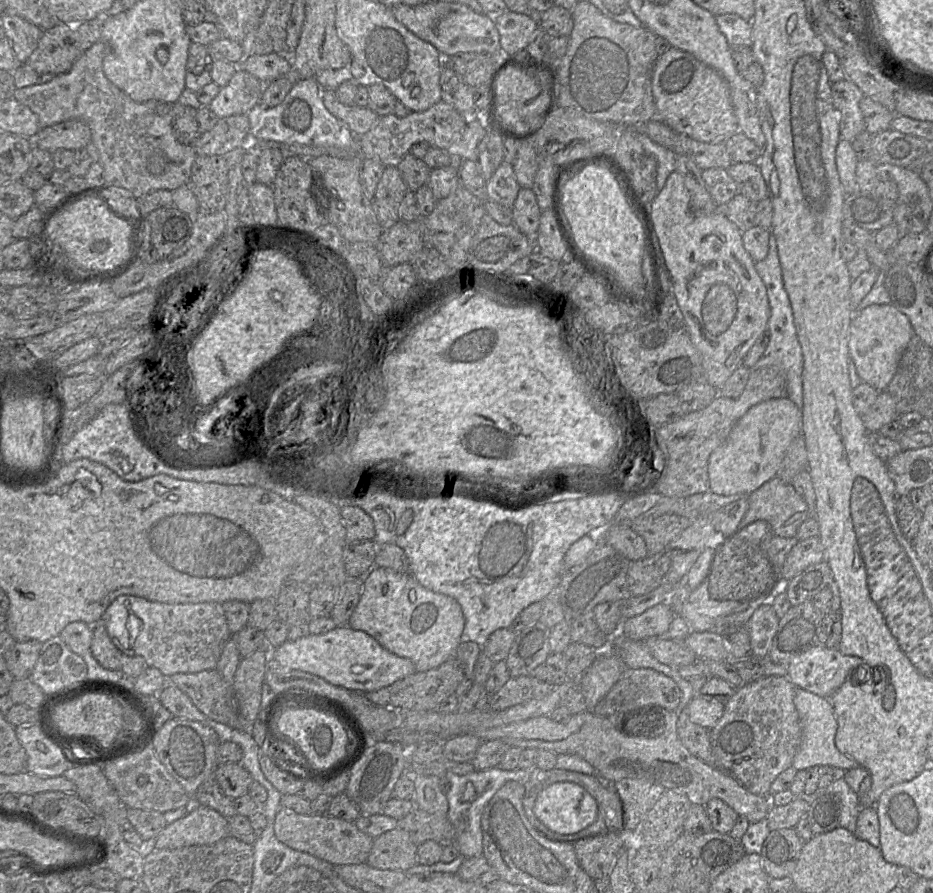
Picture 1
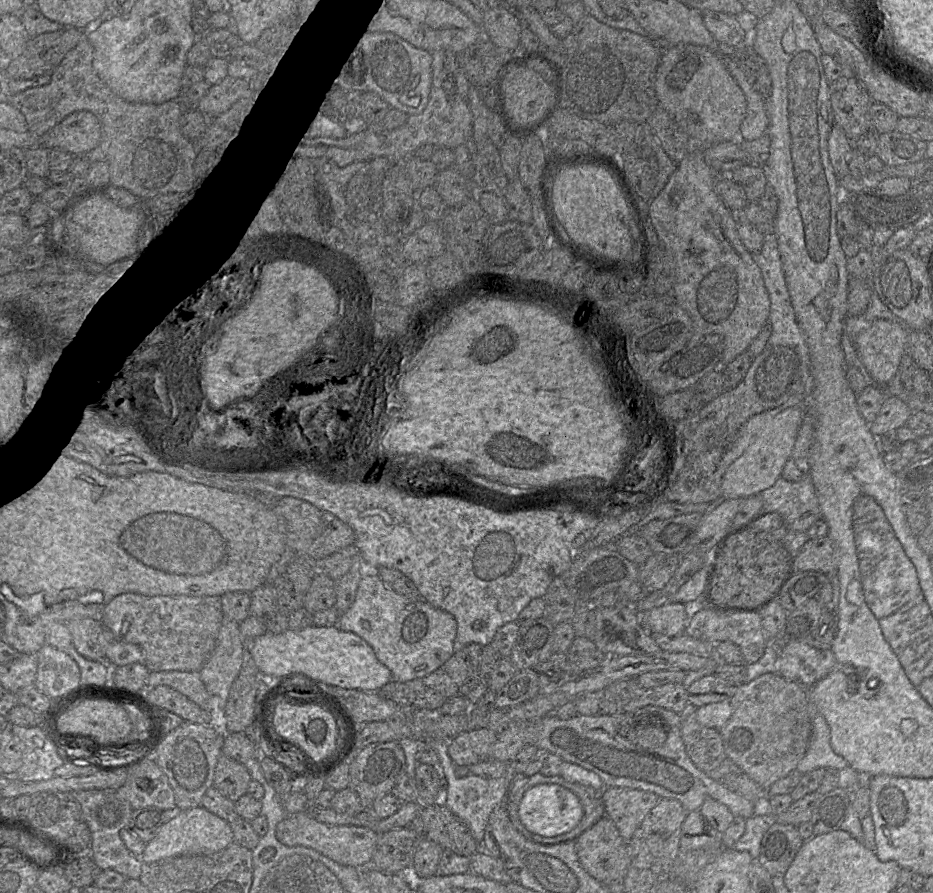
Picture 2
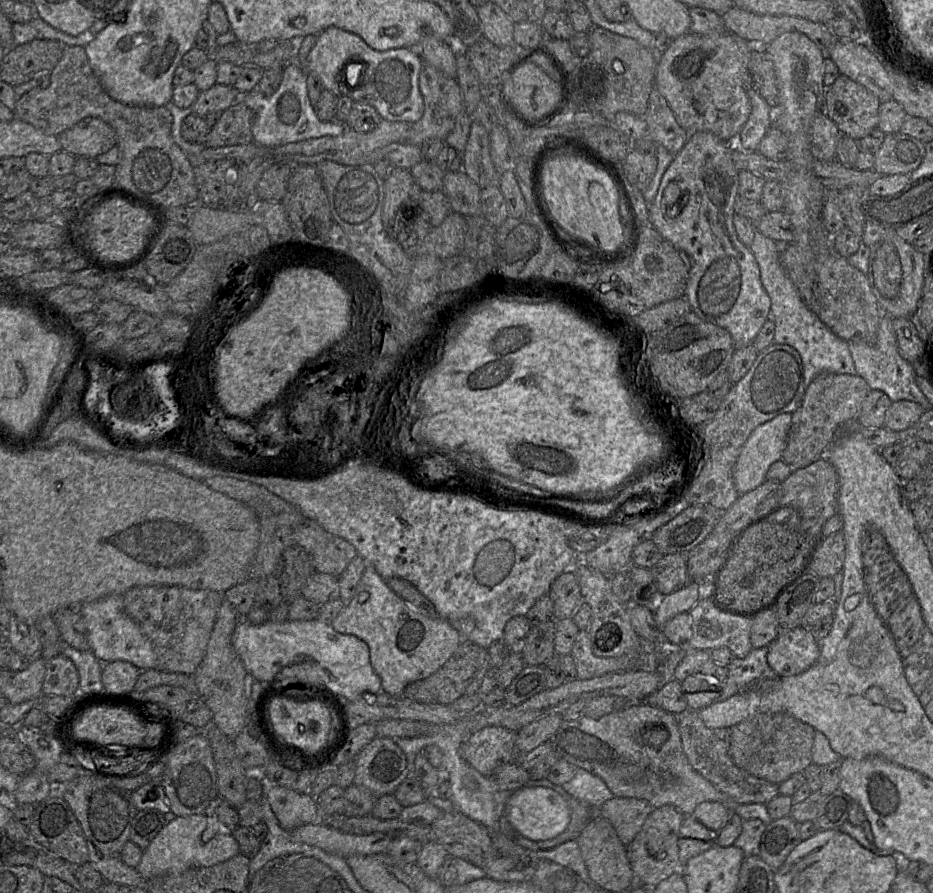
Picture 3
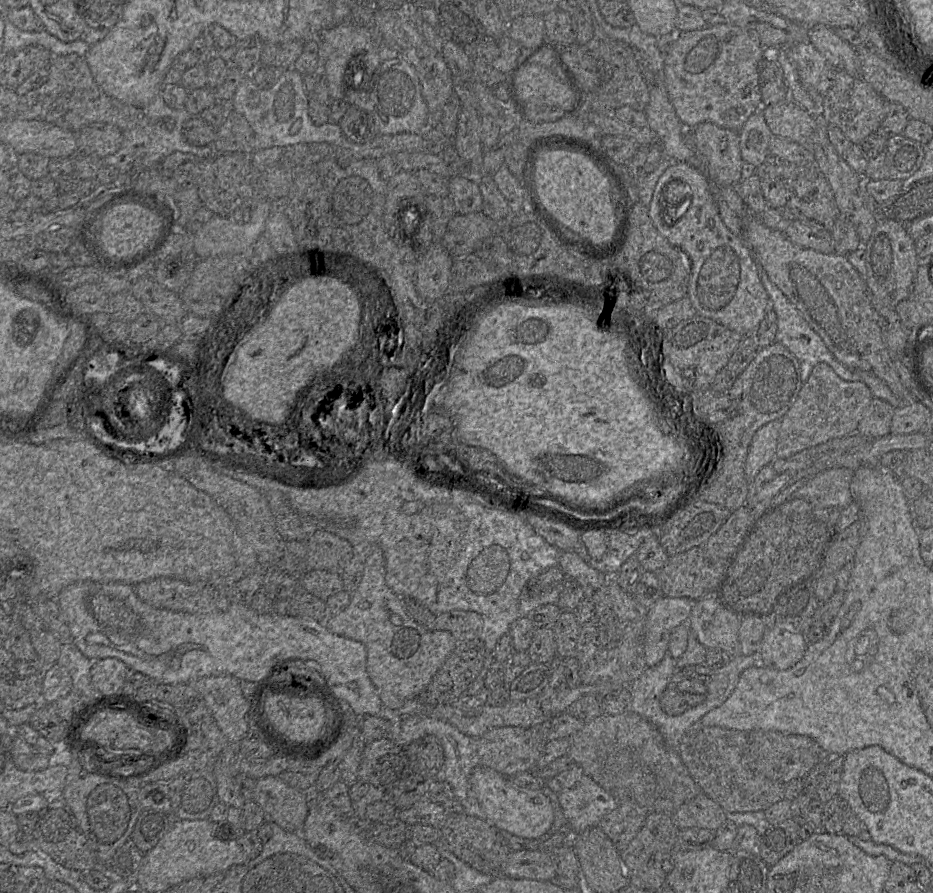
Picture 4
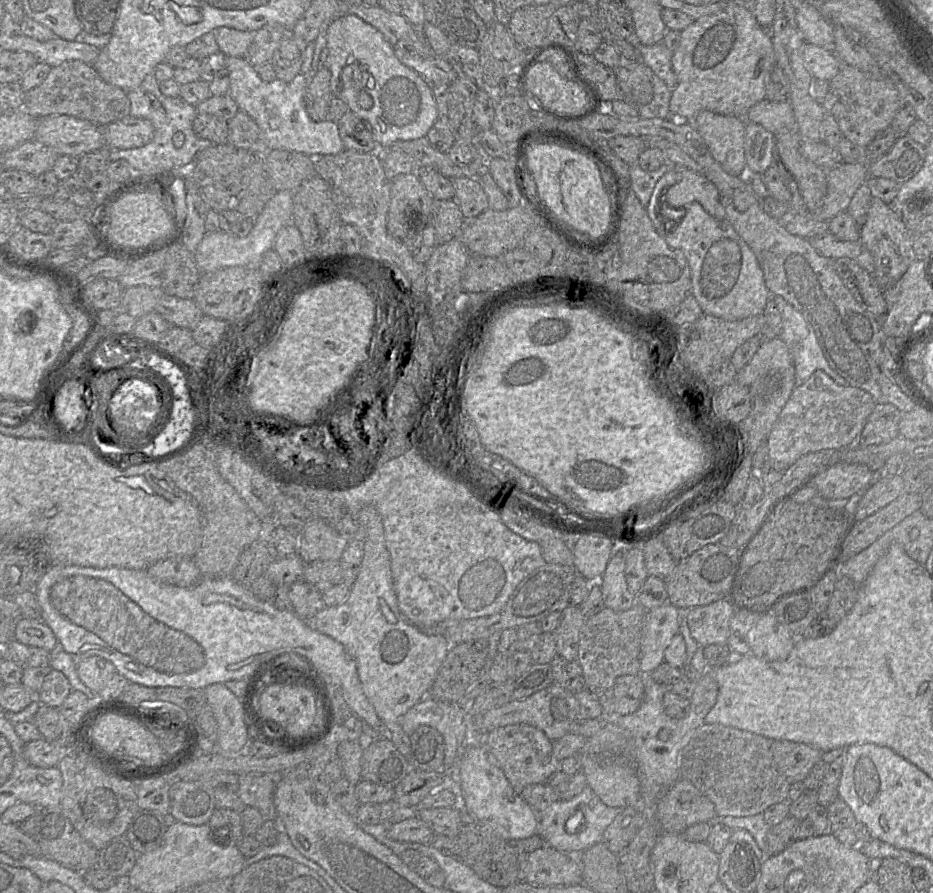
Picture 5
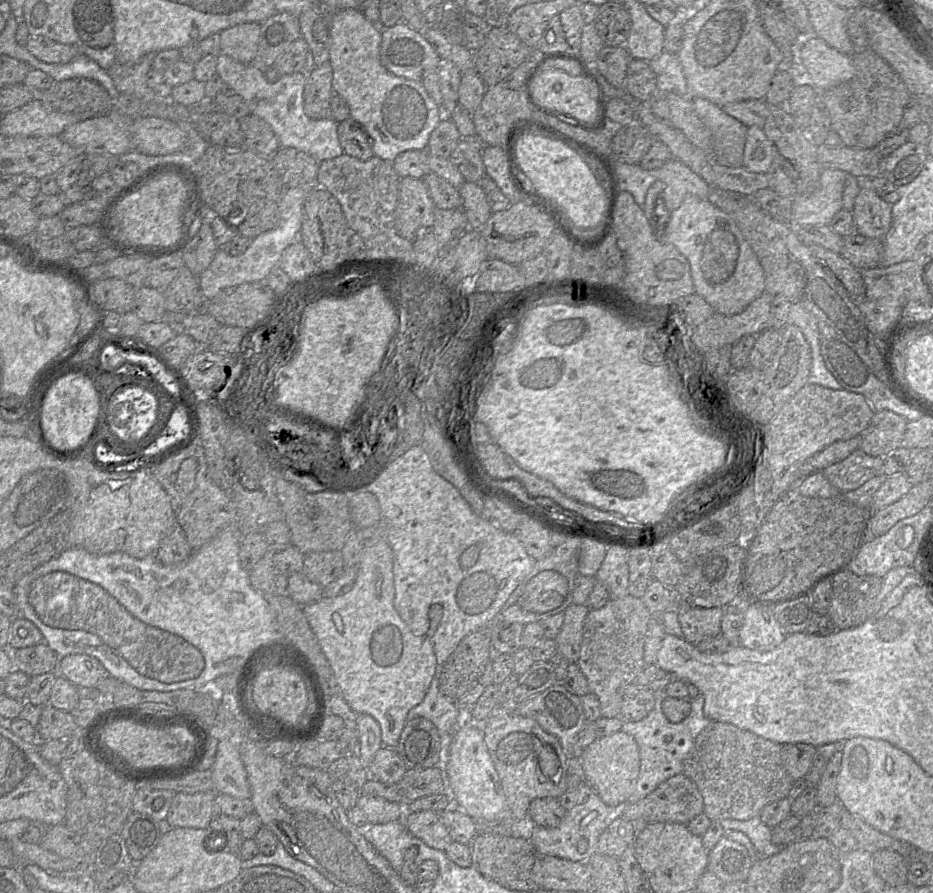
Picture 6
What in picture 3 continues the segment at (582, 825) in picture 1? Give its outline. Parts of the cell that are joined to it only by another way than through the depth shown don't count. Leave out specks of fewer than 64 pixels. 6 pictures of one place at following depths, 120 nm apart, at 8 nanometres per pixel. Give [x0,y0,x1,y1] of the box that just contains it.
[505,785,570,841]

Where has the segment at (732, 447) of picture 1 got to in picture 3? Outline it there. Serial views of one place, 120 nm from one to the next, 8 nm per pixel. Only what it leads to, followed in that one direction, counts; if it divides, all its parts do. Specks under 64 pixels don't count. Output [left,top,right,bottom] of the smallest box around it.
[733,413,792,495]

